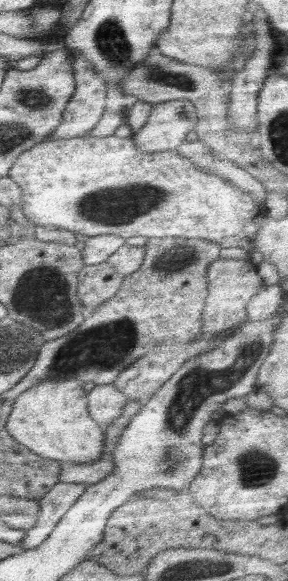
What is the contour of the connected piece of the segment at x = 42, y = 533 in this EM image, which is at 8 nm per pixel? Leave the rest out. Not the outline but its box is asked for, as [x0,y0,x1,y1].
[21,482,89,551]

